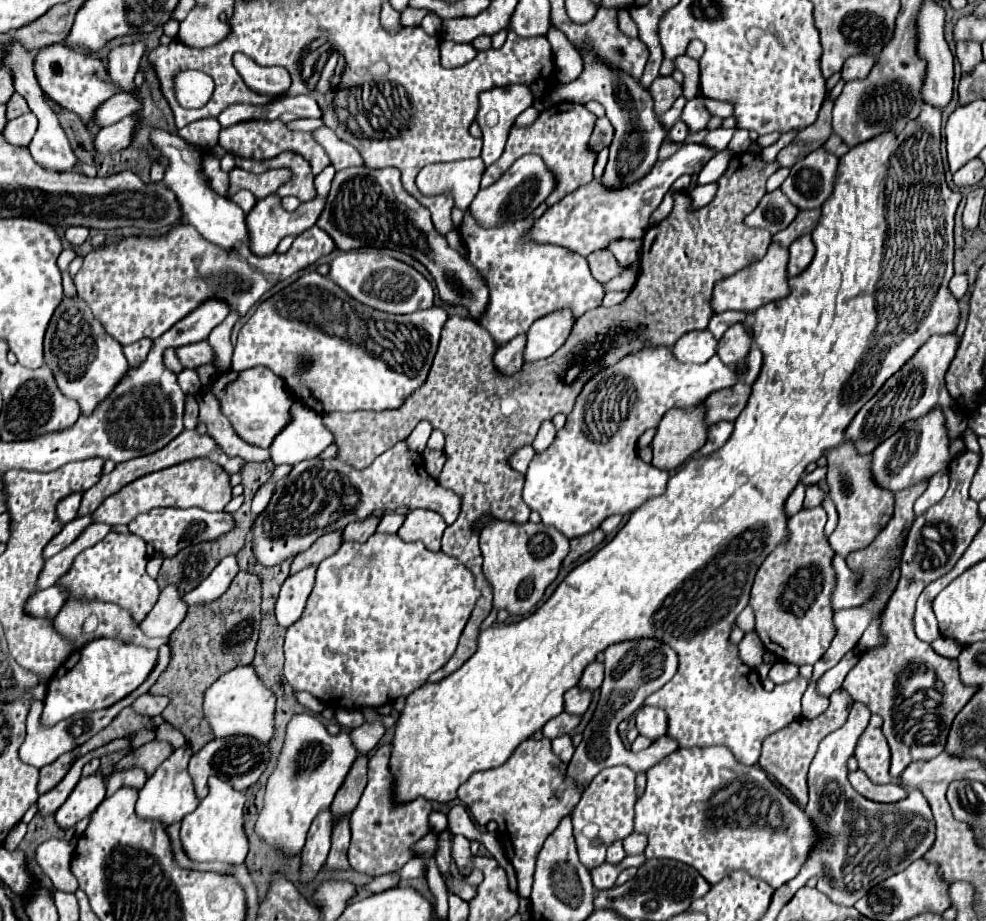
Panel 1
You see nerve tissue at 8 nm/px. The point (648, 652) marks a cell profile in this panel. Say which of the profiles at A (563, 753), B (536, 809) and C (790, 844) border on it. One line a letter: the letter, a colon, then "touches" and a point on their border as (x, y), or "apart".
A: touches (572, 756)
B: touches (571, 779)
C: touches (661, 759)

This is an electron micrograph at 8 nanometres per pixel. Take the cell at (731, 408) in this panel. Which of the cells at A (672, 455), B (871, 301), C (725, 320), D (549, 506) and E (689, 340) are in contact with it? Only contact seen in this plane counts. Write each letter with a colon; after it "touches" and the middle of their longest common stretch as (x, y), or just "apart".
A: touches (702, 415)
B: touches (745, 405)
C: apart
D: touches (718, 389)
E: apart

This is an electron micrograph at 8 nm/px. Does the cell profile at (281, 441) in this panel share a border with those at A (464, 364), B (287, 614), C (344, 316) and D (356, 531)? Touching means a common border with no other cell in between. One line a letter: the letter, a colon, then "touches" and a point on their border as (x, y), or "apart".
A: touches (327, 428)
B: apart
C: touches (309, 406)
D: apart

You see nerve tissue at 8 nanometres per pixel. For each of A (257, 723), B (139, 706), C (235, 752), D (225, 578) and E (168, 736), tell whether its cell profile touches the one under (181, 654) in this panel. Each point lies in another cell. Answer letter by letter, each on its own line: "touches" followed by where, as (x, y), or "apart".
A: touches (206, 690)
B: touches (161, 695)
C: touches (204, 746)
D: touches (218, 596)
E: touches (177, 729)

